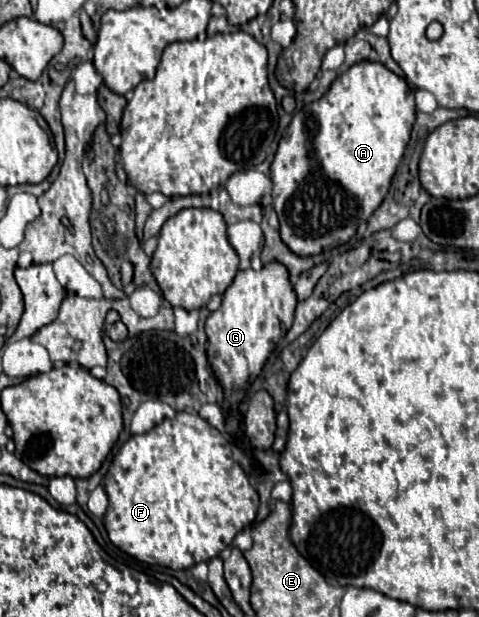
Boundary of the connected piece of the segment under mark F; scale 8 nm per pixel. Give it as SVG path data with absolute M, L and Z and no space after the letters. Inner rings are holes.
M177 412L173 420L163 420L153 430L131 436L105 476L105 492L109 496L105 514L109 540L145 564L159 564L173 570L183 570L219 556L255 520L259 508L257 490L251 486L245 470L233 460L233 440L211 428L201 416L189 412Z

